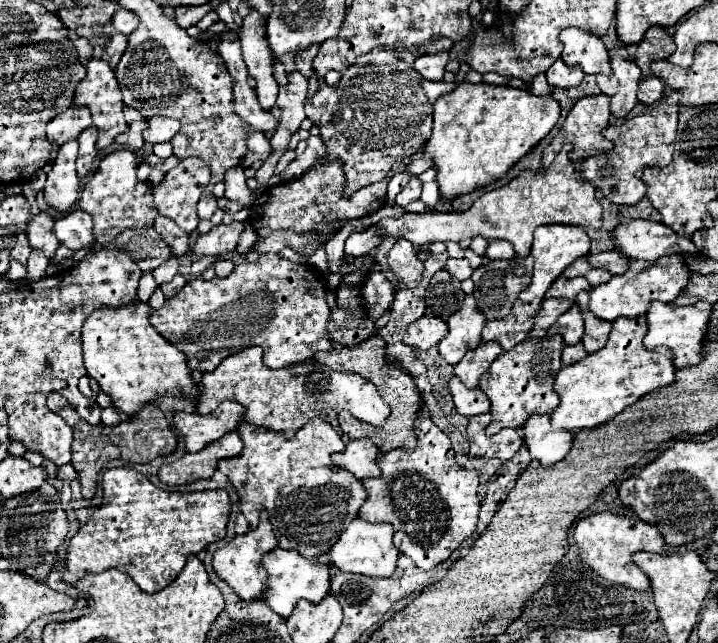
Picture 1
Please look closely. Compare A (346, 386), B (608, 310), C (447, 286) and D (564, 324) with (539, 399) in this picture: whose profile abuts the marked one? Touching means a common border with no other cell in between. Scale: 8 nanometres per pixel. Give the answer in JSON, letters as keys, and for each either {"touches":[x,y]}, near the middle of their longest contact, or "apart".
{"A":"apart","B":"apart","C":"apart","D":{"touches":[556,334]}}

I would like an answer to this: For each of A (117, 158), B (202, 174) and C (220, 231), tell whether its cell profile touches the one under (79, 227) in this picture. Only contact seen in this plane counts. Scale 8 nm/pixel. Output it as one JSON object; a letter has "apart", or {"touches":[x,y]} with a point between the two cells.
{"A":{"touches":[91,219]},"B":"apart","C":"apart"}

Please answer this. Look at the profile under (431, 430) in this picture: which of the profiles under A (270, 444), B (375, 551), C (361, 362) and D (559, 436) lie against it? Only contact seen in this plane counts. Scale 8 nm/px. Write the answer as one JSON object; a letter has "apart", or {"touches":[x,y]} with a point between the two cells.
{"A":{"touches":[367,496]},"B":{"touches":[387,523]},"C":{"touches":[414,434]},"D":"apart"}

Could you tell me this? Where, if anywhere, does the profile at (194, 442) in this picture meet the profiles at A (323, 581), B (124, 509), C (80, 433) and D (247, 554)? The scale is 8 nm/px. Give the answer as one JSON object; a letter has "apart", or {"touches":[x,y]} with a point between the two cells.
{"A":"apart","B":"apart","C":{"touches":[176,431]},"D":"apart"}

